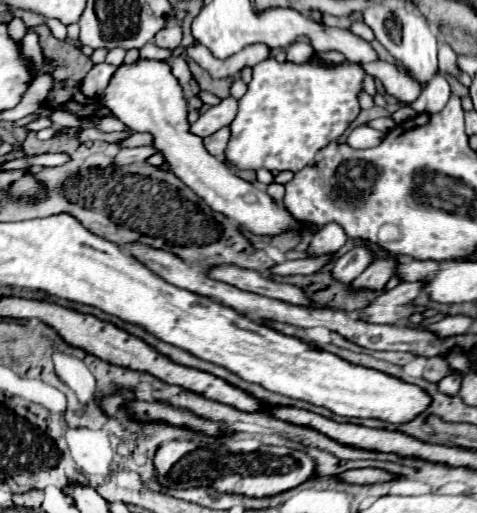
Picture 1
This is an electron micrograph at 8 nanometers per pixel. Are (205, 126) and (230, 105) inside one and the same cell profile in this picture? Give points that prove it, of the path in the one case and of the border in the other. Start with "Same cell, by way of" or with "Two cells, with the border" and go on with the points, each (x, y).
Same cell, by way of (214, 112)

